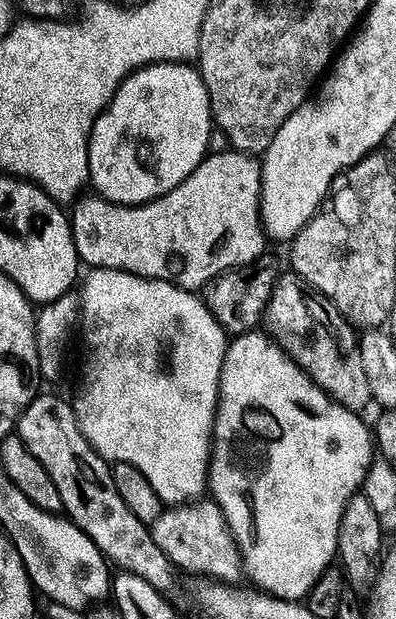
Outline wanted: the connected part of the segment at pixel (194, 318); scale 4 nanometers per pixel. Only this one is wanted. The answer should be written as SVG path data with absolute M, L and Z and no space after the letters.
M98 266L88 271L89 275L84 278L79 286L79 301L81 304L81 320L79 323L80 333L85 333L85 371L81 374L81 387L77 390L77 398L72 399L73 411L79 420L79 428L83 432L83 436L87 436L87 440L94 446L103 457L109 461L126 462L135 468L139 468L139 472L143 472L143 476L147 476L147 480L151 484L151 488L155 488L155 492L159 496L159 500L163 504L188 503L200 499L206 493L207 483L209 481L209 456L211 453L211 443L213 440L213 420L217 417L217 399L221 389L221 369L223 368L223 360L225 359L225 351L227 349L227 335L221 329L221 325L217 323L211 316L211 312L207 312L204 302L192 290L184 290L181 286L175 285L173 282L165 282L162 278L140 278L137 274L128 274L125 270L116 270L115 268L103 268Z

